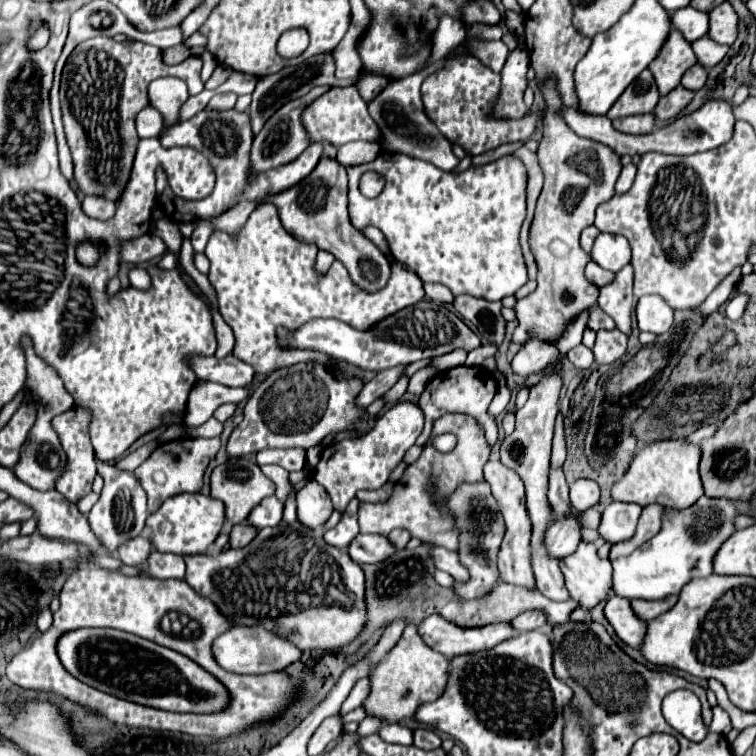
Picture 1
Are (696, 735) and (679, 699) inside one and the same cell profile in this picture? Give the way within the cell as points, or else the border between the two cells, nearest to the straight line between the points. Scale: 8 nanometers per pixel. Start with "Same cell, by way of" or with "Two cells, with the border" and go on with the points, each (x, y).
Same cell, by way of (698, 735), (701, 730), (694, 727)

